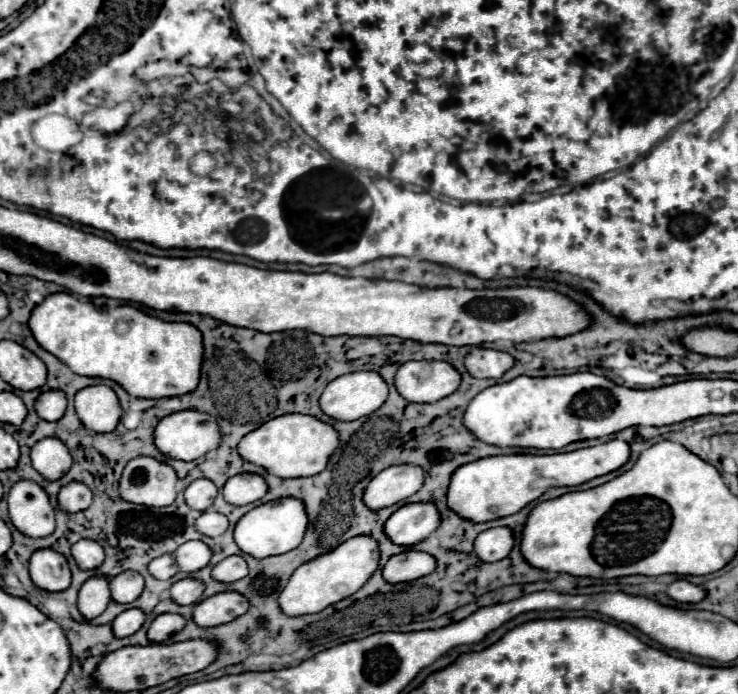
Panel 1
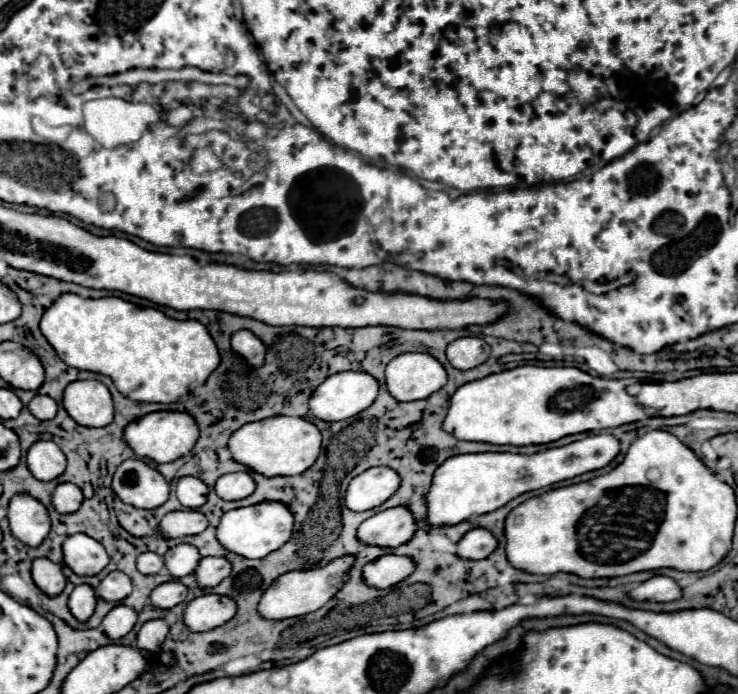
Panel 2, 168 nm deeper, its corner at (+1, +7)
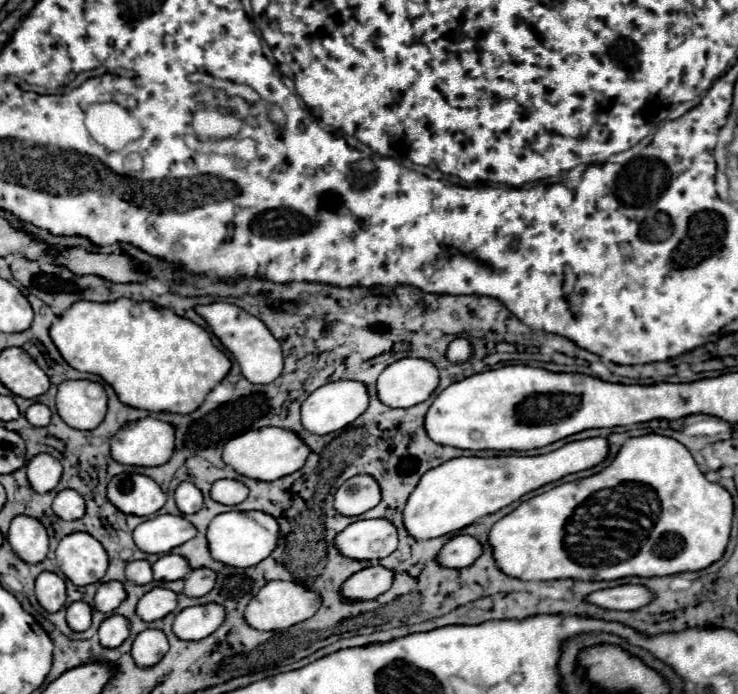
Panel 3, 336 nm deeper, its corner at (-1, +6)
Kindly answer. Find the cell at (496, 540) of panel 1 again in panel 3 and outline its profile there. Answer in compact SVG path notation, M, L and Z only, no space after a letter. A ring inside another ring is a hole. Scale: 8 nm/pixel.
M457 534L453 536L441 550L435 560L443 564L443 568L465 568L471 566L481 554L481 544L473 536Z

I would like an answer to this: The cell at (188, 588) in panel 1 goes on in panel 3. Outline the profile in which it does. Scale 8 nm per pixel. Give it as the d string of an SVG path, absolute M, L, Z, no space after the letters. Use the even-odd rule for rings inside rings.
M153 588L149 590L139 602L137 602L137 616L143 622L155 622L169 612L173 612L177 606L177 594L167 588Z

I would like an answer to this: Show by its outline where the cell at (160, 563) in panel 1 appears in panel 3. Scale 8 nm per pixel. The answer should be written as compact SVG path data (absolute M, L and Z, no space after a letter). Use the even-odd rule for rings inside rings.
M135 560L129 562L125 568L125 576L127 580L131 580L133 584L147 584L153 580L153 572L151 572L151 564L145 560Z

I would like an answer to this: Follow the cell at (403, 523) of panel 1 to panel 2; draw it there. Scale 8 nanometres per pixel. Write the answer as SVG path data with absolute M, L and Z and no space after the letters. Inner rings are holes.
M407 507L385 509L371 519L363 521L357 529L357 537L365 545L399 547L407 543L417 531L417 521Z

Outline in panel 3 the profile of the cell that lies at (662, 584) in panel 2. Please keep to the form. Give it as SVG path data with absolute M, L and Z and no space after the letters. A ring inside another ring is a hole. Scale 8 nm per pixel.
M615 586L591 592L587 602L607 610L637 610L653 600L653 594L645 586Z

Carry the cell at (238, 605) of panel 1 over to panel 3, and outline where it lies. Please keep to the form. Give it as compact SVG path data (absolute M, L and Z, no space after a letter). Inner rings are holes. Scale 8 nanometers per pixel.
M219 604L191 606L181 610L175 616L173 632L181 640L201 640L207 638L215 628L219 628L225 620L225 608Z

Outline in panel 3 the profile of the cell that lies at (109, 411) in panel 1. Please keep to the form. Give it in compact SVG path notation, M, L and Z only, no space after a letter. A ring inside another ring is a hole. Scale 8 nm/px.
M65 380L55 396L57 414L61 420L77 430L97 428L107 412L107 394L99 382Z

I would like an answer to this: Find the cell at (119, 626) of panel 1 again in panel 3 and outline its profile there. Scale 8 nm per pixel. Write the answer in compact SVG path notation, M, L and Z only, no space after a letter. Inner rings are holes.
M109 616L99 626L99 642L103 648L117 648L129 636L129 624L123 616Z

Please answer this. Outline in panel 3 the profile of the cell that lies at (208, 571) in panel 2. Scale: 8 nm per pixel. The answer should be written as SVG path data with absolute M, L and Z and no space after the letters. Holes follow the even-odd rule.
M197 568L187 574L183 594L191 596L191 598L199 598L199 596L205 596L207 592L211 592L213 586L215 586L215 572L211 572L209 568Z

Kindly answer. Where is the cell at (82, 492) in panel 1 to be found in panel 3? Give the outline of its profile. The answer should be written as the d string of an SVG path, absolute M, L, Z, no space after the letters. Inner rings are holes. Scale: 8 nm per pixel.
M61 490L53 500L53 512L61 520L79 520L85 516L85 500L75 490Z

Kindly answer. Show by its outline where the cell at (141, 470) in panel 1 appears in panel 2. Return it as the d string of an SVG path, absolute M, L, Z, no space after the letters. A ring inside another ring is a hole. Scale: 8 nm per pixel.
M127 459L117 467L113 491L123 503L141 509L155 509L169 499L167 479L141 459Z

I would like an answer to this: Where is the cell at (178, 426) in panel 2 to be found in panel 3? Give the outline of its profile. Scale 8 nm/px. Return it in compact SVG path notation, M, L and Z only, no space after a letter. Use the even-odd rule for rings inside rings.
M149 416L123 426L111 438L111 458L125 466L161 466L171 458L173 446L173 426Z

